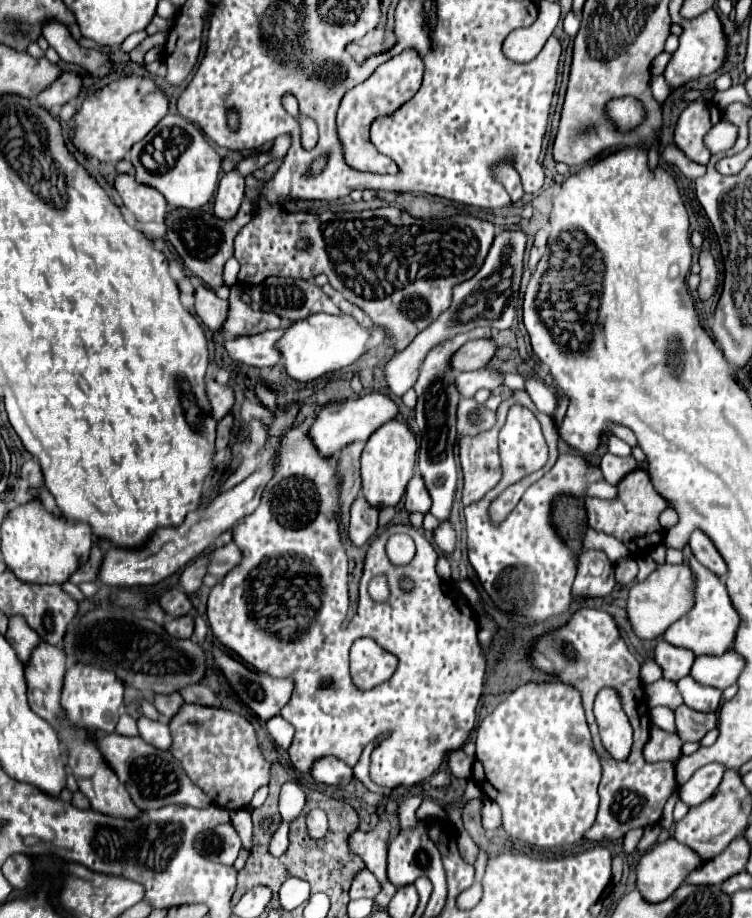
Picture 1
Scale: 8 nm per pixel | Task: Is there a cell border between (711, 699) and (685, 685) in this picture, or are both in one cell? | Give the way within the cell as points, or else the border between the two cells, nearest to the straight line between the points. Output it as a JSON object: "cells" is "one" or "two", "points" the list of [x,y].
{"cells":"one","points":[[698,694]]}

